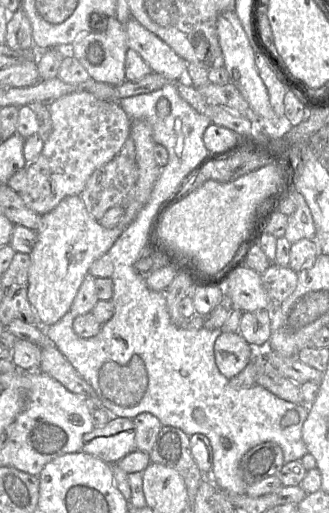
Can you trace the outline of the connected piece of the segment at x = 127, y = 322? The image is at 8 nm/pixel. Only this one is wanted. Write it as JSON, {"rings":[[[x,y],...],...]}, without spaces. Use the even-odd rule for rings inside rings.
{"rings":[[[173,82],[147,94],[123,98],[119,100],[119,104],[131,121],[144,120],[150,124],[155,143],[165,147],[168,152],[168,163],[161,168],[147,204],[107,252],[114,266],[111,276],[113,296],[110,300],[114,304],[115,312],[112,318],[102,325],[97,335],[90,338],[81,338],[74,332],[73,321],[78,315],[70,311],[55,324],[43,328],[59,351],[92,386],[96,393],[97,404],[106,409],[110,415],[133,419],[140,413],[148,412],[156,416],[162,425],[179,428],[188,436],[204,434],[213,450],[210,480],[221,491],[246,494],[248,485],[243,480],[240,461],[254,446],[267,441],[277,443],[283,450],[285,463],[300,460],[308,453],[302,438],[302,427],[309,414],[309,405],[295,404],[281,399],[257,384],[250,388],[232,387],[229,379],[220,372],[215,362],[214,344],[222,330],[204,327],[192,330],[174,325],[168,313],[164,292],[150,290],[146,284],[146,274],[140,274],[135,270],[134,264],[146,247],[146,233],[158,205],[174,192],[182,178],[209,153],[203,142],[203,133],[212,122],[180,97],[176,83]],[[160,98],[166,98],[170,105],[170,113],[165,118],[158,117],[156,112],[156,104]],[[290,410],[298,412],[299,421],[294,425],[283,427],[281,420]]]}

